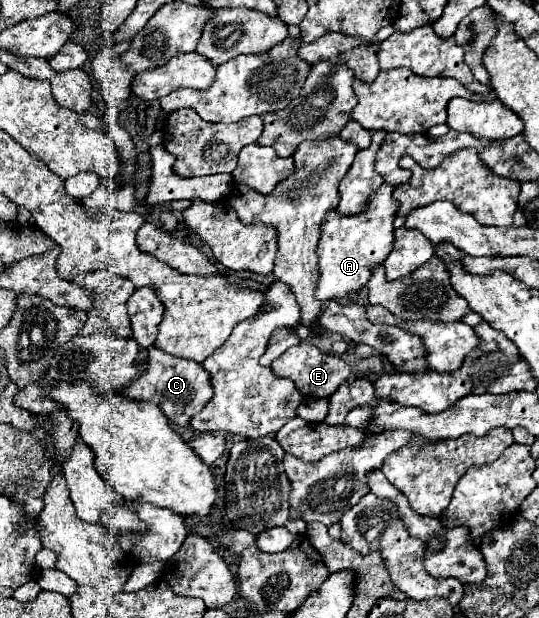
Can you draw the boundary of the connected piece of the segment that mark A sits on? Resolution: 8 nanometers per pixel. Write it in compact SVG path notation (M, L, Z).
M381 184L379 192L371 196L371 208L363 216L339 216L337 210L327 216L321 228L319 240L319 262L317 262L317 300L341 300L347 292L359 290L371 278L371 268L383 264L393 244L393 220L395 220L395 198L391 196L391 184Z

